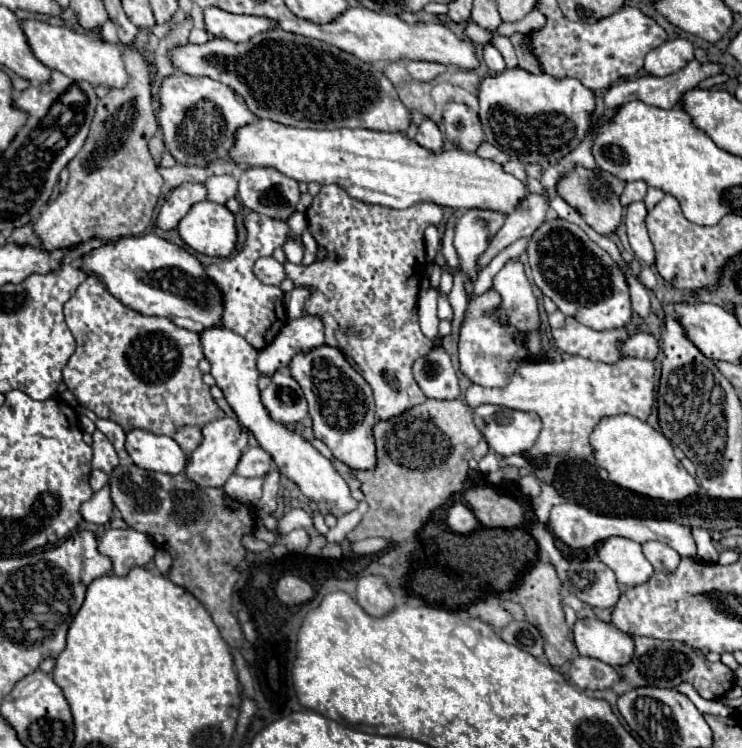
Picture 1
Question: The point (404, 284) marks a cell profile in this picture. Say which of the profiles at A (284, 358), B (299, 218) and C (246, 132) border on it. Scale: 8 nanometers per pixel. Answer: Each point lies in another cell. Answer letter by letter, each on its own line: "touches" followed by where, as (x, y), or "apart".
A: touches (321, 321)
B: touches (307, 220)
C: touches (377, 204)

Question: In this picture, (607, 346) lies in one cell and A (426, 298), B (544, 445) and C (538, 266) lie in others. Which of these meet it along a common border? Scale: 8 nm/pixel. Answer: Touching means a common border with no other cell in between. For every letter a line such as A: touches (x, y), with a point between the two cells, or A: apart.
A: apart
B: touches (594, 359)
C: touches (592, 327)

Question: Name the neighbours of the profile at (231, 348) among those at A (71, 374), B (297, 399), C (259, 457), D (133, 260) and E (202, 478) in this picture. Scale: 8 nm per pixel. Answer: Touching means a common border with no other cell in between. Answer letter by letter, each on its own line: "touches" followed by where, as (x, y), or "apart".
A: touches (201, 345)
B: touches (269, 416)
C: touches (267, 453)
D: touches (210, 326)
E: touches (243, 426)

